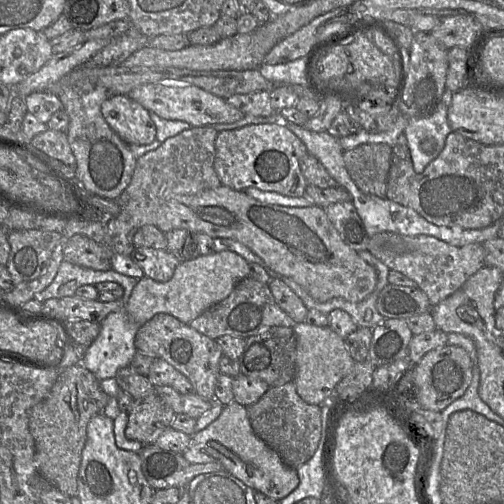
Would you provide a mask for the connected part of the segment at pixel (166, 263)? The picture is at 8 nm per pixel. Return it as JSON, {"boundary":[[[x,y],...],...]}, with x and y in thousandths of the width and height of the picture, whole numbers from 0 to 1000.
{"boundary":[[[296,490],[268,492],[262,516],[284,536],[288,548],[312,558],[335,558],[357,518],[333,496]]]}

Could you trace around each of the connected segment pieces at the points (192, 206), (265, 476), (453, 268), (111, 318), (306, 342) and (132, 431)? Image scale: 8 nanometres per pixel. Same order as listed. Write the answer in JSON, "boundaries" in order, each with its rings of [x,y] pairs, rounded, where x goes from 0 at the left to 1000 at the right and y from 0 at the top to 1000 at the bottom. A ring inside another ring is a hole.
{"boundaries":[[[[437,367],[385,387],[347,389],[327,401],[315,415],[310,448],[327,464],[345,454],[369,454],[387,464],[411,464],[423,474],[468,476],[512,506],[544,540],[581,554],[631,599],[647,599],[659,591],[712,599],[732,587],[748,563],[746,534],[677,474],[645,415],[629,407],[569,411],[522,403],[484,379],[468,379],[446,367]]],[[[466,794],[442,808],[431,831],[379,865],[377,883],[361,903],[377,919],[435,917],[448,935],[490,964],[550,994],[571,984],[595,958],[589,933],[569,925],[556,905],[508,863],[490,810]]],[[[754,460],[734,470],[728,496],[772,534],[788,536],[823,558],[829,571],[847,583],[857,607],[897,585],[933,548],[962,528],[958,484],[935,482],[907,490],[851,466]]],[[[238,613],[218,621],[200,639],[200,657],[194,669],[171,692],[163,692],[161,722],[183,738],[196,756],[228,750],[232,738],[254,728],[272,700],[268,669],[280,645],[264,639],[250,615]]],[[[601,637],[587,641],[581,655],[589,667],[587,738],[581,754],[587,776],[607,800],[635,804],[661,780],[704,716],[687,690],[683,673],[653,647],[633,649]]],[[[312,780],[264,796],[254,819],[248,863],[286,883],[304,881],[319,857],[337,847],[349,821]]]]}

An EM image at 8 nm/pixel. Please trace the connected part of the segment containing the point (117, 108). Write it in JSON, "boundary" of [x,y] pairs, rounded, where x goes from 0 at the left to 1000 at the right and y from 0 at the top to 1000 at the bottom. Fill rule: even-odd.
{"boundary":[[[220,188],[200,208],[220,256],[252,286],[292,288],[310,276],[296,220],[252,188]]]}

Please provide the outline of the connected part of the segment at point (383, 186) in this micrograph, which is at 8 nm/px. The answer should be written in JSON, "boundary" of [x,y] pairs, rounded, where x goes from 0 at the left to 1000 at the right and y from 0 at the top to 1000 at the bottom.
{"boundary":[[[760,284],[718,286],[681,302],[685,331],[724,385],[766,393],[778,294]]]}

